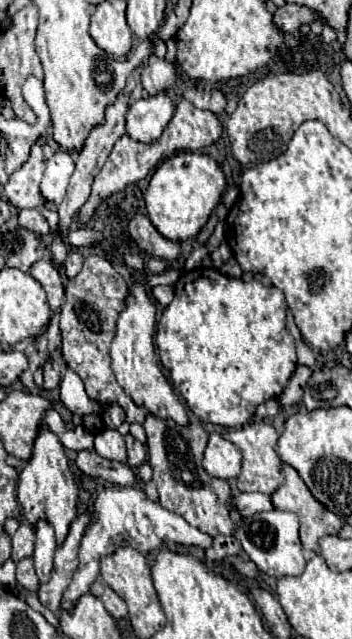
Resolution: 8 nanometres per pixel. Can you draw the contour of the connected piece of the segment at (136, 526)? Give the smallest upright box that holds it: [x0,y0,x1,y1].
[62,486,212,610]

